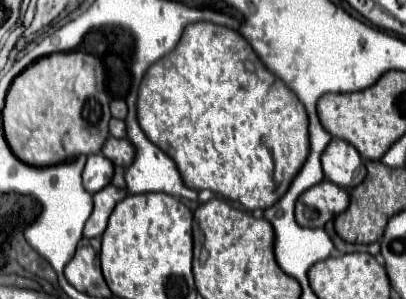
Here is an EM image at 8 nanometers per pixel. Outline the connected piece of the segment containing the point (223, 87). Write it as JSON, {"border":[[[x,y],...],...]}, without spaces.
{"border":[[[200,21],[200,23],[188,25],[184,29],[176,49],[170,51],[168,55],[164,55],[162,59],[158,59],[154,65],[150,65],[150,69],[146,71],[146,75],[144,75],[144,79],[140,83],[140,89],[138,89],[136,113],[138,113],[138,123],[140,123],[142,131],[146,133],[146,137],[156,147],[160,147],[168,157],[174,159],[174,163],[176,163],[176,167],[180,171],[180,177],[182,177],[186,187],[196,189],[196,191],[210,189],[210,191],[218,193],[224,199],[242,203],[250,211],[272,207],[288,191],[292,179],[296,177],[296,173],[300,171],[302,163],[308,157],[308,115],[306,115],[304,105],[298,101],[298,97],[280,79],[276,79],[272,73],[268,73],[268,69],[262,65],[258,55],[252,51],[252,47],[246,43],[246,39],[238,31],[222,27],[222,25],[216,25],[216,23]]]}

